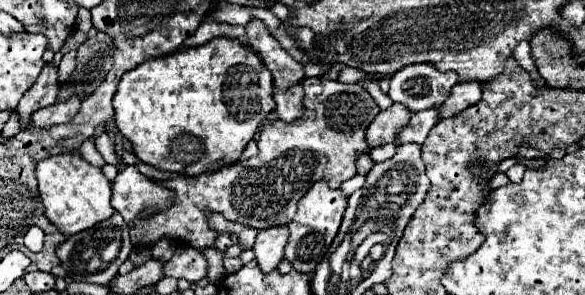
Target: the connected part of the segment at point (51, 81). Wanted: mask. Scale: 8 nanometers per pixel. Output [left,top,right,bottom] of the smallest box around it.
[17,63,59,129]

